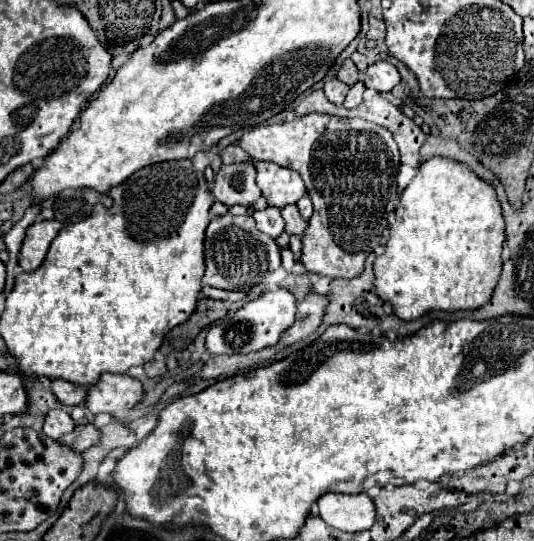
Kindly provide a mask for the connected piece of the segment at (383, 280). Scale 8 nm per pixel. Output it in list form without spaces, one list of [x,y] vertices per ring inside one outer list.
[[[442,156],[426,160],[402,192],[400,206],[396,208],[396,222],[390,226],[386,252],[374,262],[376,294],[382,300],[392,302],[394,314],[402,320],[416,320],[428,310],[454,312],[484,306],[502,272],[504,228],[502,206],[490,182],[478,178],[462,162],[448,162]]]

